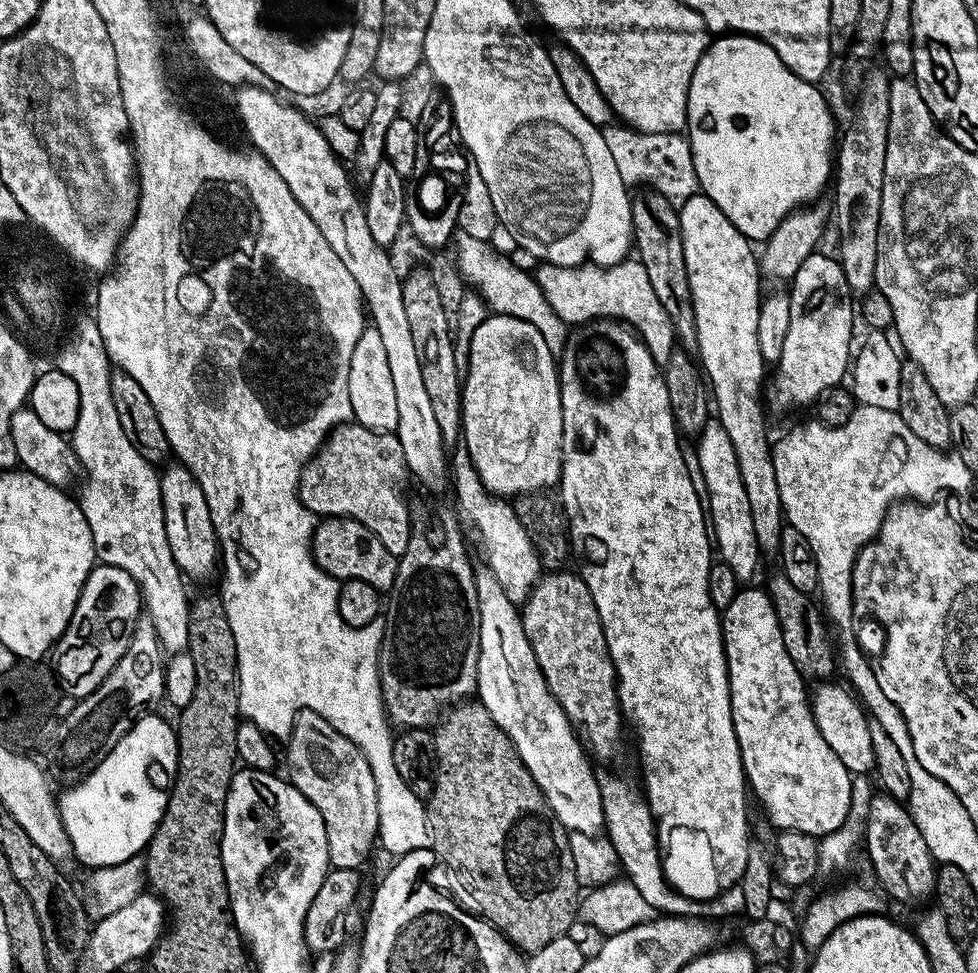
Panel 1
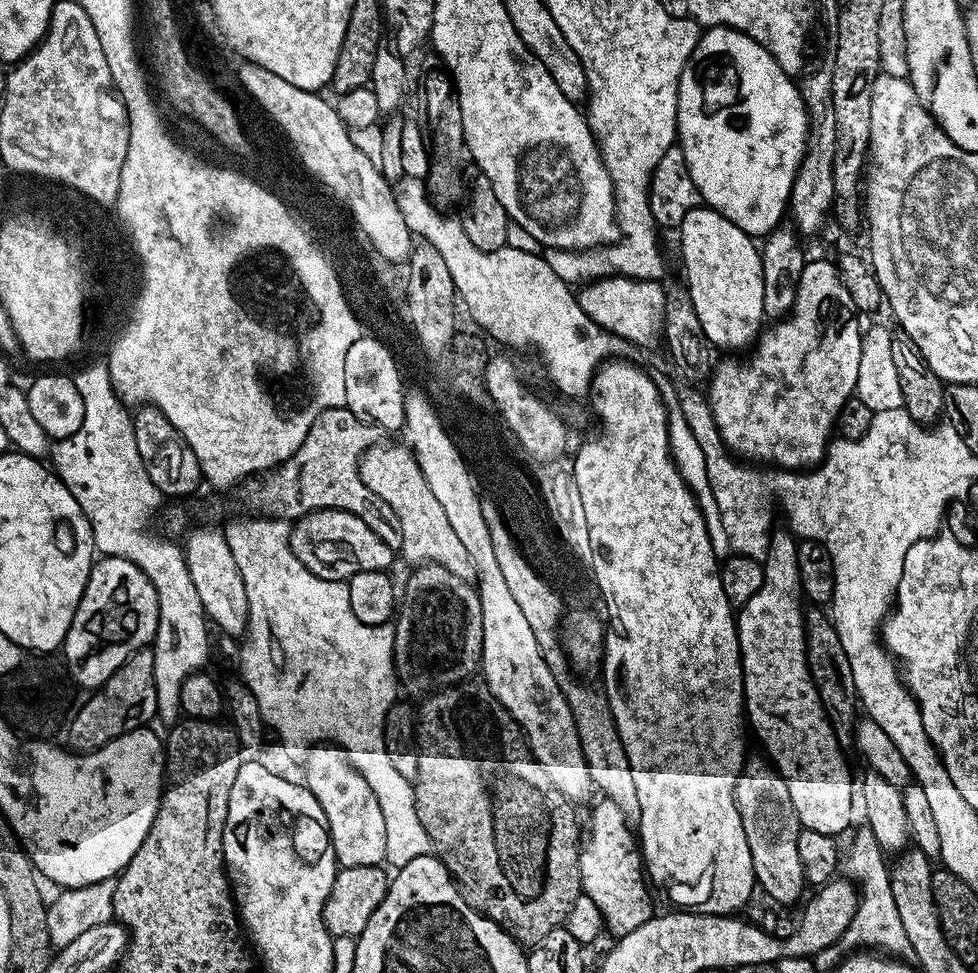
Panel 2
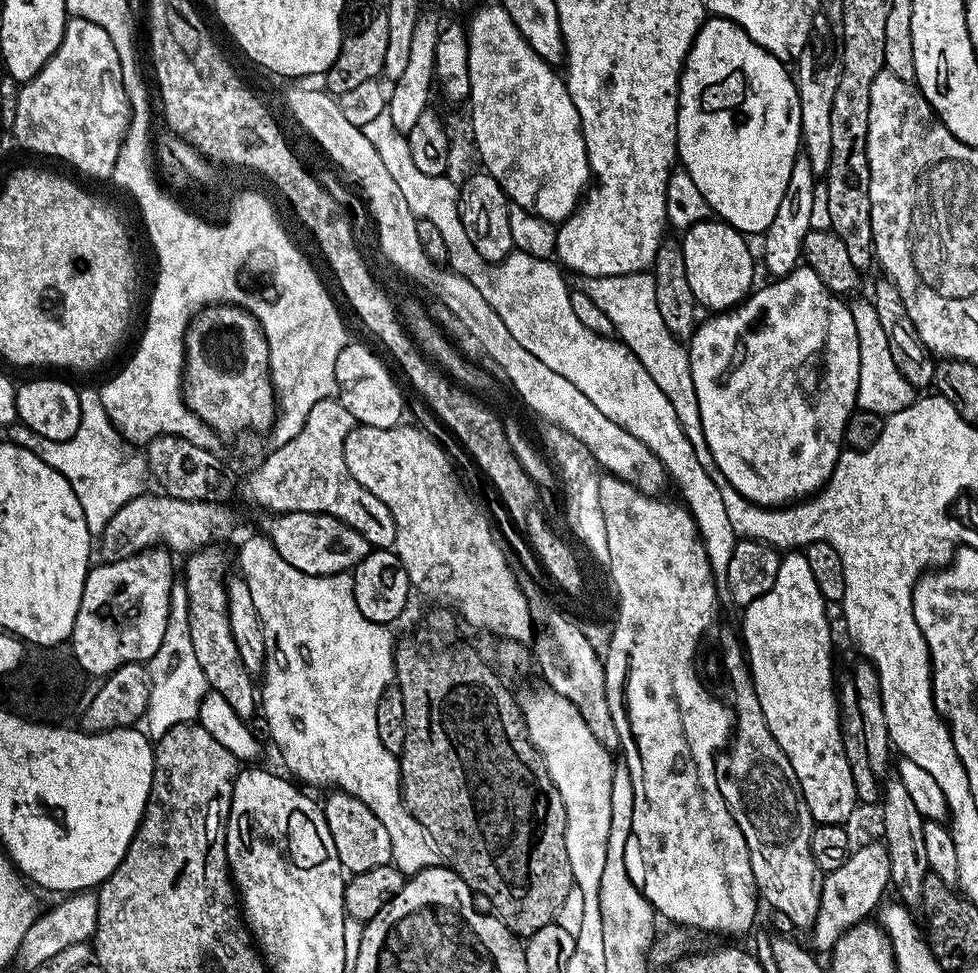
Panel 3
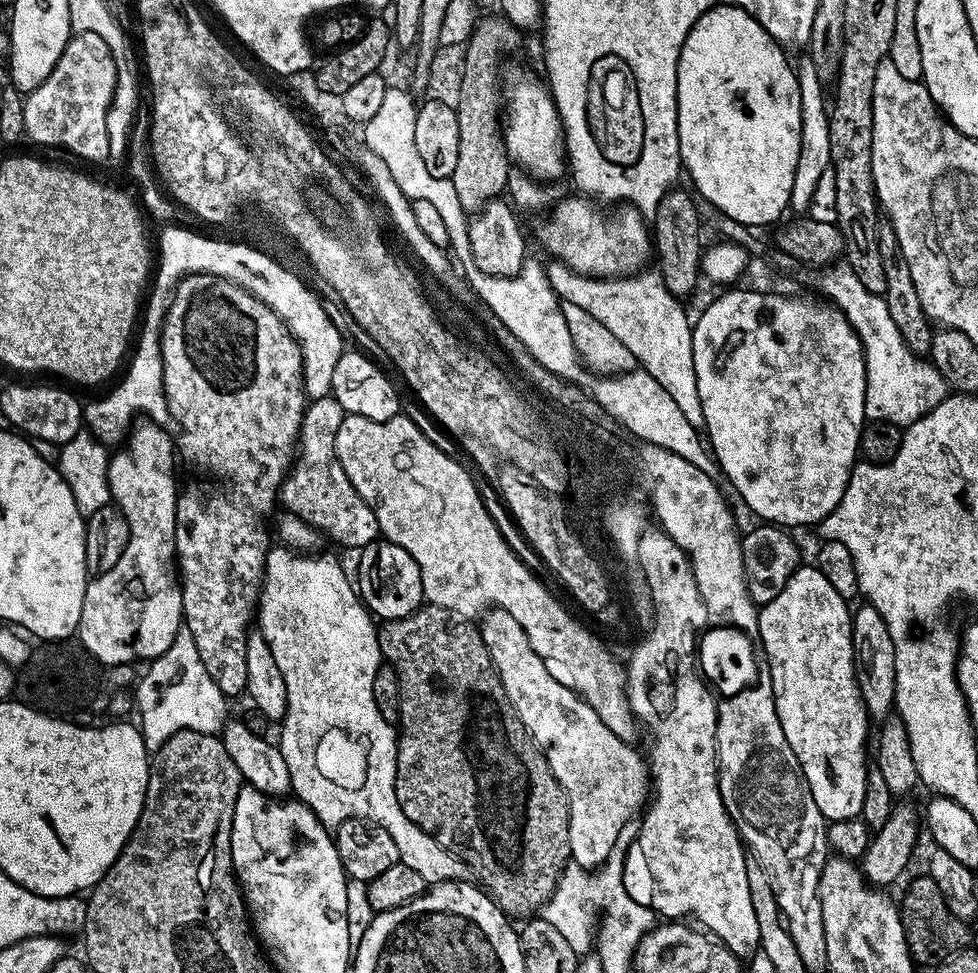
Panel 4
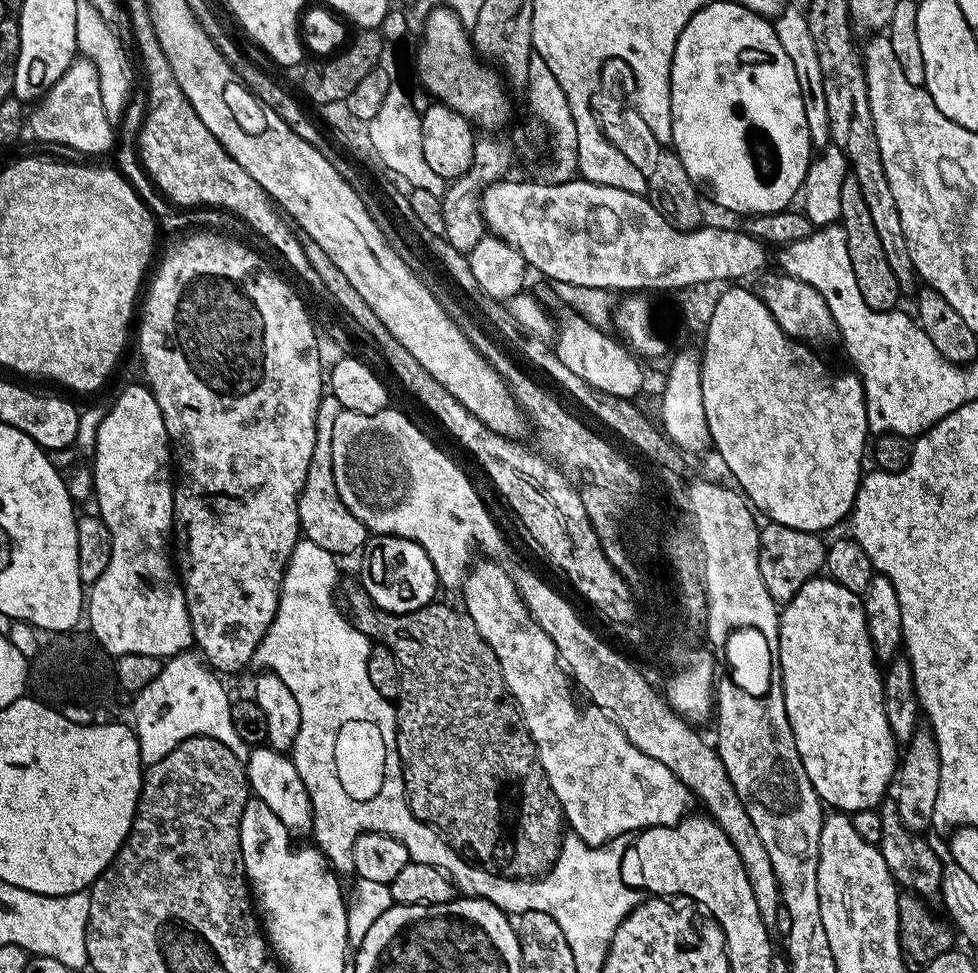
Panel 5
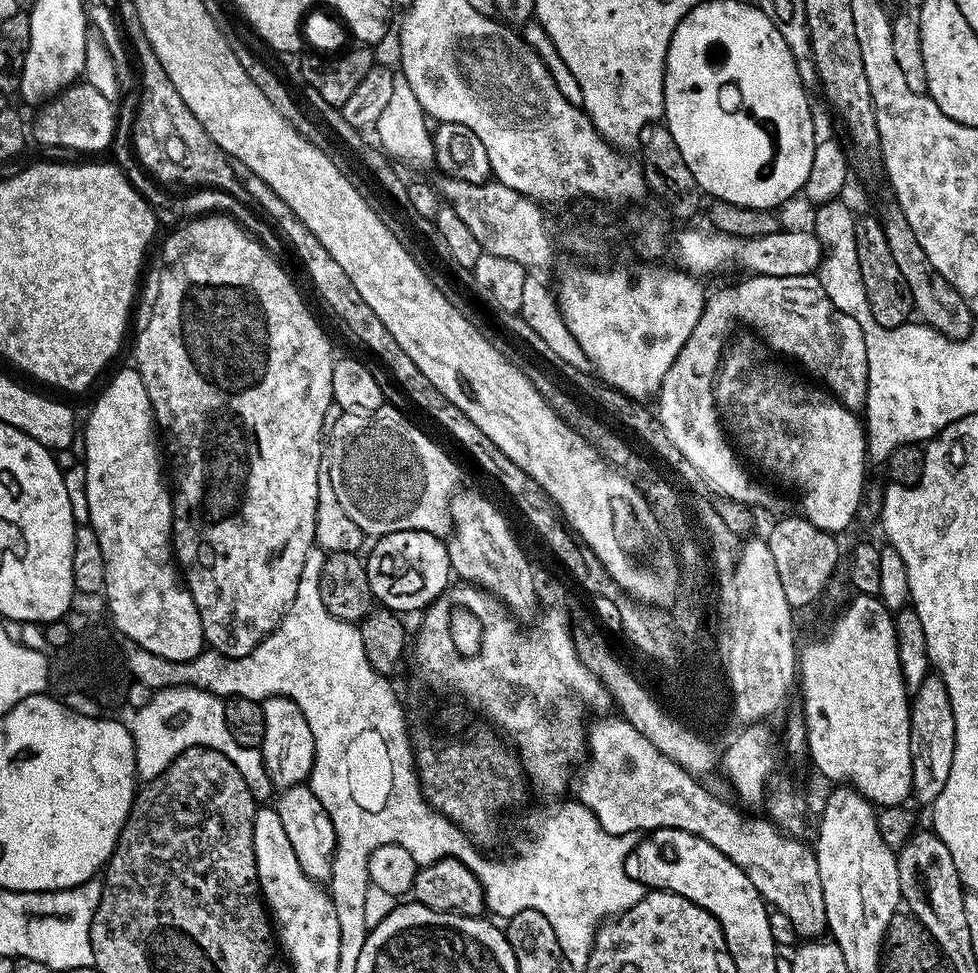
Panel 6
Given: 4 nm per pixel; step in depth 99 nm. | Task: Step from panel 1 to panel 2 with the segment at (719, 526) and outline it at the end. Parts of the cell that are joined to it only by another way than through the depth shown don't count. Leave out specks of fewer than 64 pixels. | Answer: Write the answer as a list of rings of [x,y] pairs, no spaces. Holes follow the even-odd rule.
[[[688,386],[685,392],[683,389],[679,393],[682,414],[686,418],[686,426],[690,426],[694,439],[698,441],[698,446],[702,446],[702,455],[706,461],[706,478],[710,478],[710,490],[714,494],[714,502],[718,502],[718,514],[722,518],[722,530],[728,539],[729,549],[735,555],[763,561],[770,535],[768,504],[763,496],[764,480],[752,466],[741,462],[729,452],[718,434],[705,393],[695,392],[692,388],[695,387]]]

